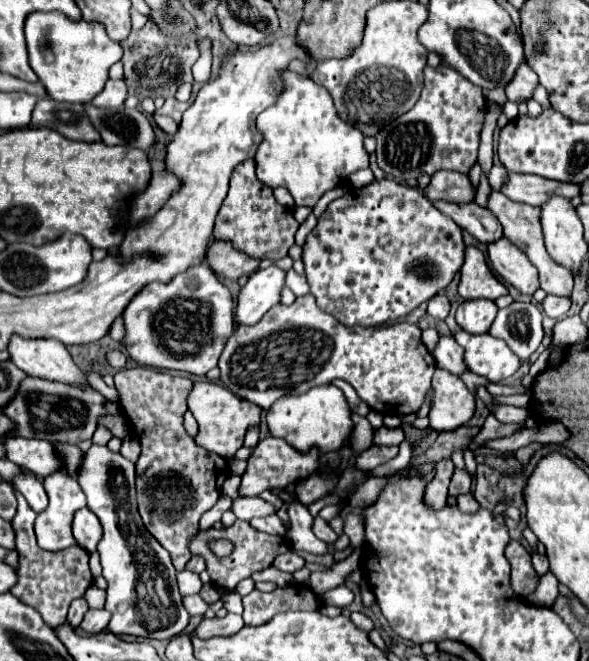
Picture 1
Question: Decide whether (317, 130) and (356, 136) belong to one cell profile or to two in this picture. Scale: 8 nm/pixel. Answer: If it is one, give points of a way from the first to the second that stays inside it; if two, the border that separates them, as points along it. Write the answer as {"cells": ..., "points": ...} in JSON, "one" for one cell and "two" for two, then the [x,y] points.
{"cells":"one","points":[[354,138]]}

